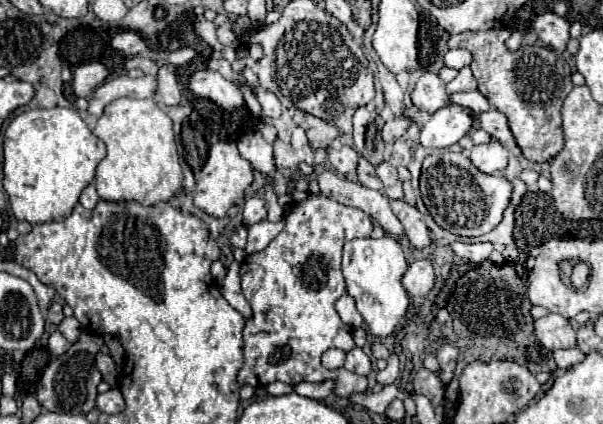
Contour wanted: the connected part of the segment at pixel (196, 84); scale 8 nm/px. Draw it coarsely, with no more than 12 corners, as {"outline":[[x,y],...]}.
{"outline":[[209,68],[191,74],[195,96],[227,112],[245,104],[241,90]]}

